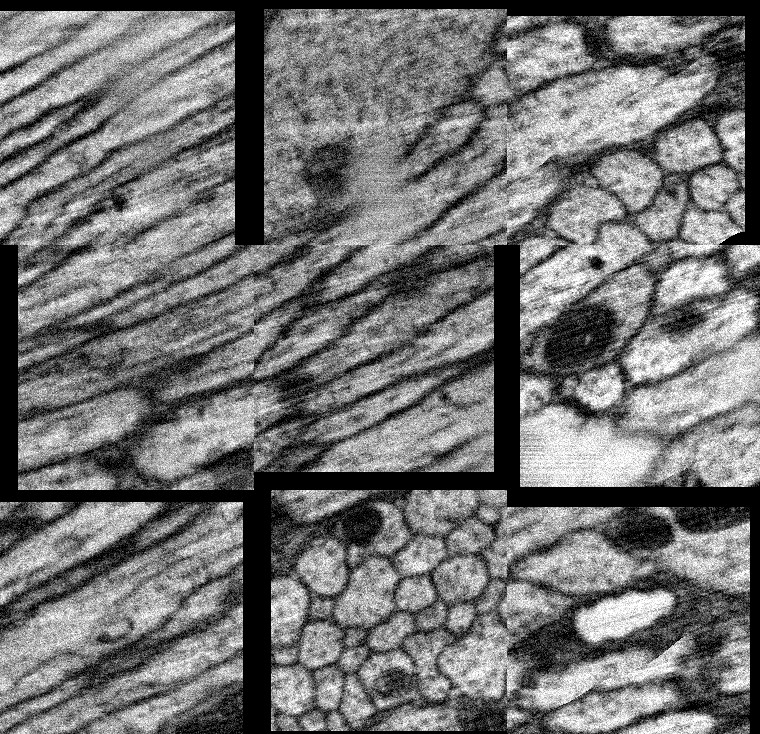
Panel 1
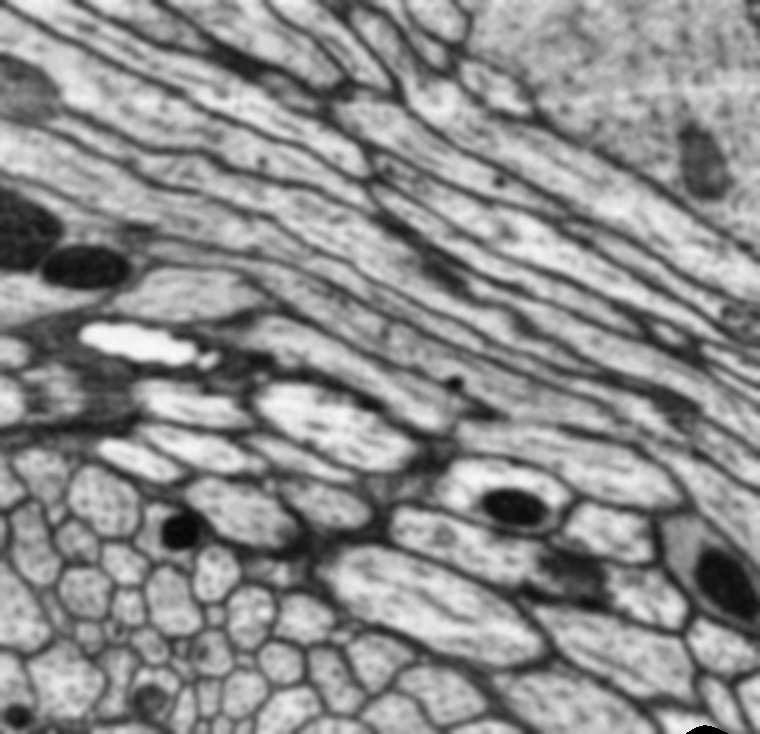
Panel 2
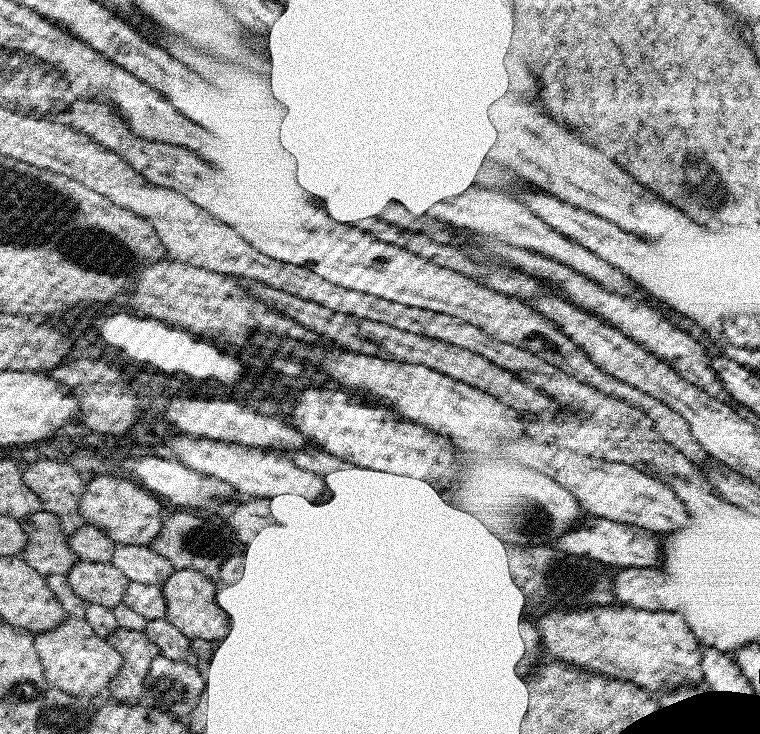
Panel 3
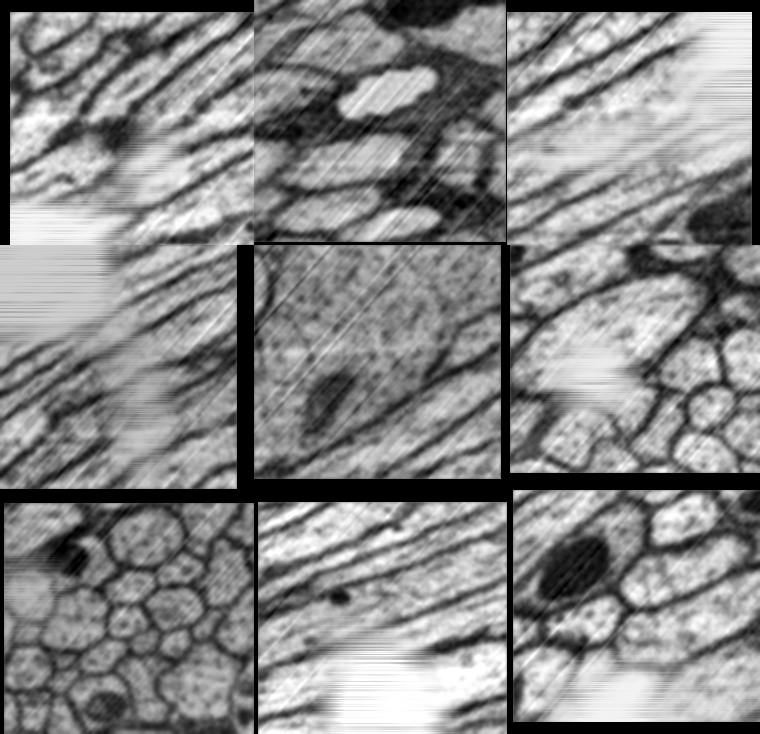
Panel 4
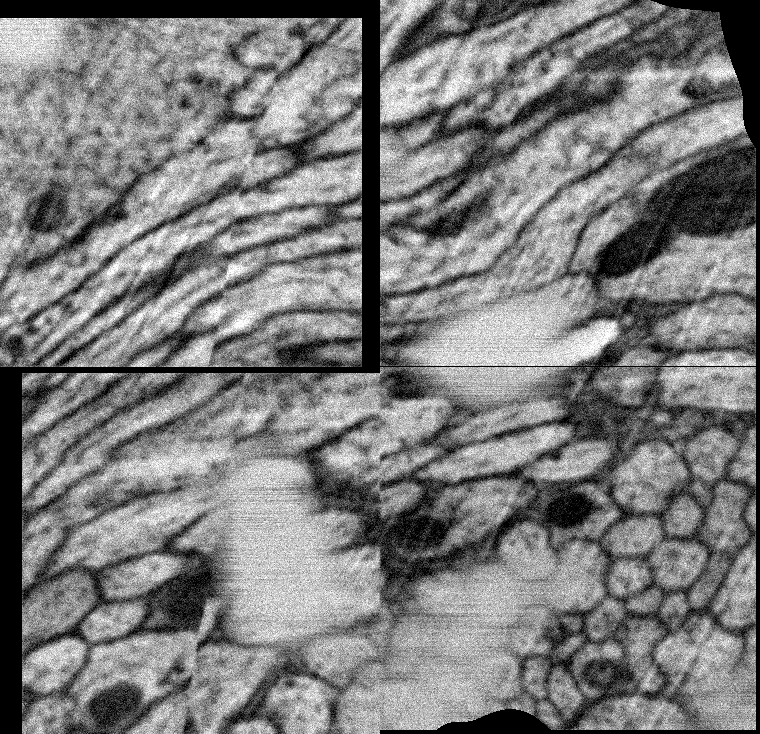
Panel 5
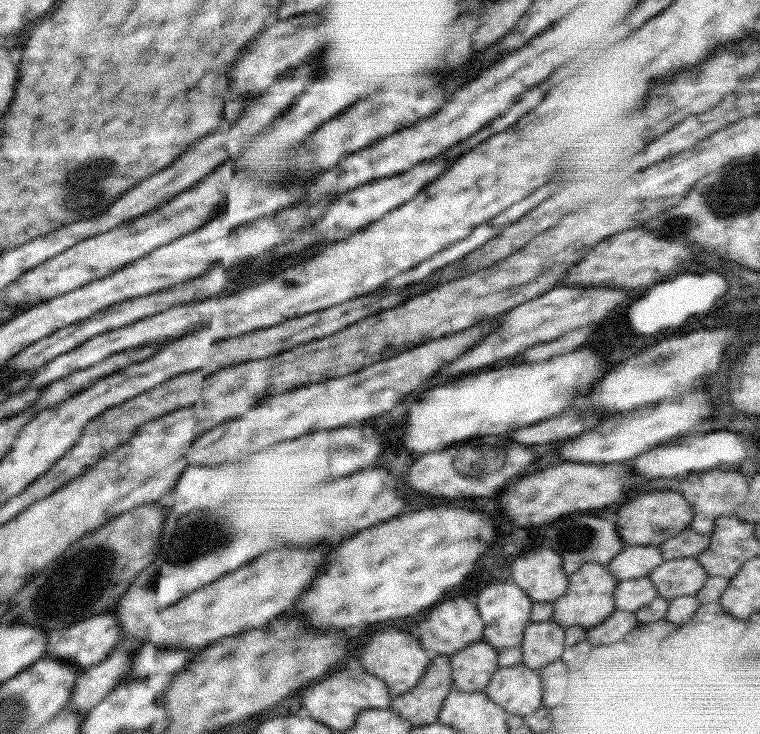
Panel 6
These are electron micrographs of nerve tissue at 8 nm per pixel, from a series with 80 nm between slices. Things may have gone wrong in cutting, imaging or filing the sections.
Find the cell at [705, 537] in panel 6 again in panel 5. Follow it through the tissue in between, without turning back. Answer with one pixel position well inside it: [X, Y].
[683, 516]

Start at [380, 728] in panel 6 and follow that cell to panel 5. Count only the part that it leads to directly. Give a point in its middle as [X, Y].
[367, 720]

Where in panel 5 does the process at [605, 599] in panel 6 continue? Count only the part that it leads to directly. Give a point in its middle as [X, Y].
[578, 584]

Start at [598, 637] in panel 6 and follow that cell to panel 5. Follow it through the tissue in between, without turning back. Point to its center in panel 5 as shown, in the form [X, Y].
[602, 623]

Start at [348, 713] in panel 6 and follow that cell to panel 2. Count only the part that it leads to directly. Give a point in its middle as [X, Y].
[451, 699]

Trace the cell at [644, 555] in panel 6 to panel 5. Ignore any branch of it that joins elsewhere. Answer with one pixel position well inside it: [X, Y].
[634, 535]

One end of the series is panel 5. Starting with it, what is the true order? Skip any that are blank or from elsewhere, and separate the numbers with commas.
5, 3, 2, 4, 1, 6

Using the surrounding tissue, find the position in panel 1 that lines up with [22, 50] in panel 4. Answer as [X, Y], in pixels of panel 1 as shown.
[490, 49]

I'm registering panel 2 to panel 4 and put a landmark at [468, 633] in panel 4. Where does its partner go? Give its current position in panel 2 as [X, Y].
[305, 366]

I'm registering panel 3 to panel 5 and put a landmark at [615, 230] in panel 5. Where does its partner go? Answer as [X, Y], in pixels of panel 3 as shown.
[125, 235]

